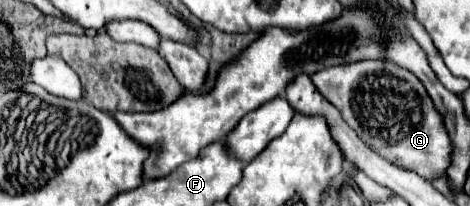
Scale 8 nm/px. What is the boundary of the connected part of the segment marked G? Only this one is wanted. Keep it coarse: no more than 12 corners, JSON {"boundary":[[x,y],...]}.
{"boundary":[[389,61],[311,75],[381,157],[445,177],[451,141],[421,81]]}

